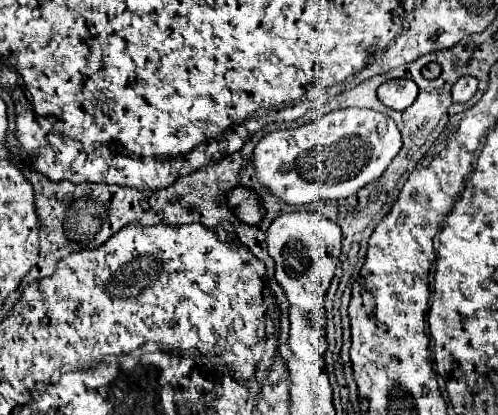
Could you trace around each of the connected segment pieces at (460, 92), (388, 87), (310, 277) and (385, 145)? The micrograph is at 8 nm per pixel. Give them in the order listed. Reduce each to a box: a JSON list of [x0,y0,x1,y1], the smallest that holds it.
[[452,76,478,102],[378,80,418,110],[268,212,342,358],[254,108,402,204]]

